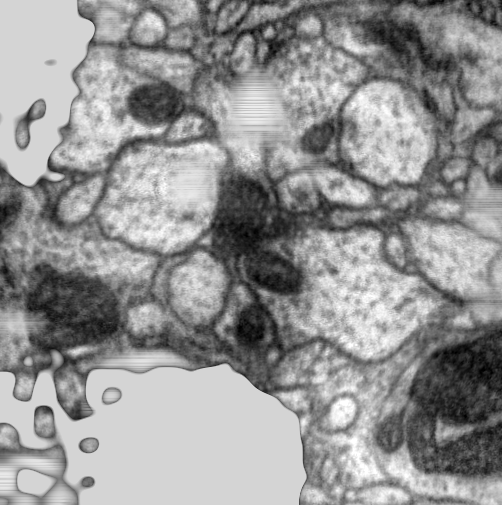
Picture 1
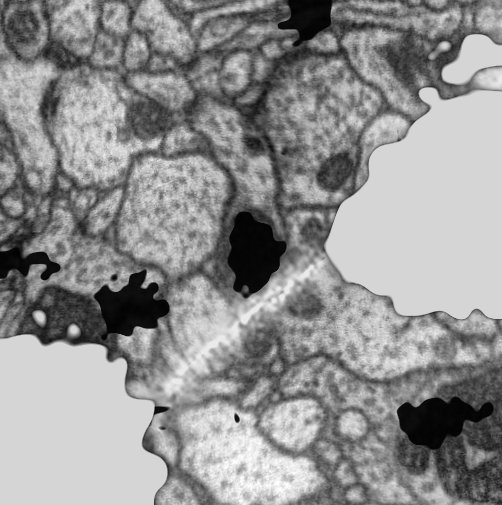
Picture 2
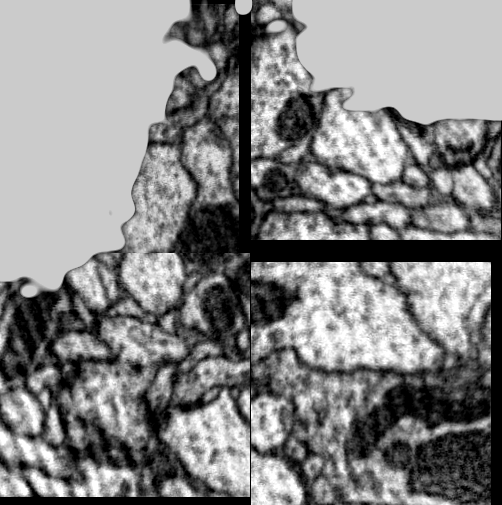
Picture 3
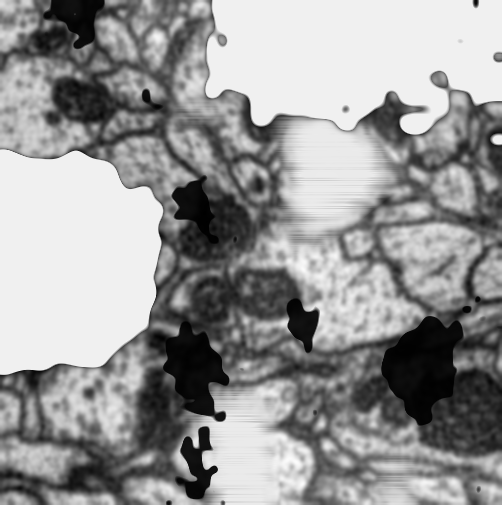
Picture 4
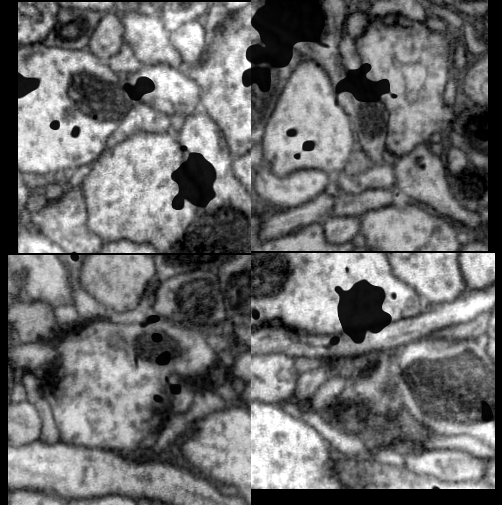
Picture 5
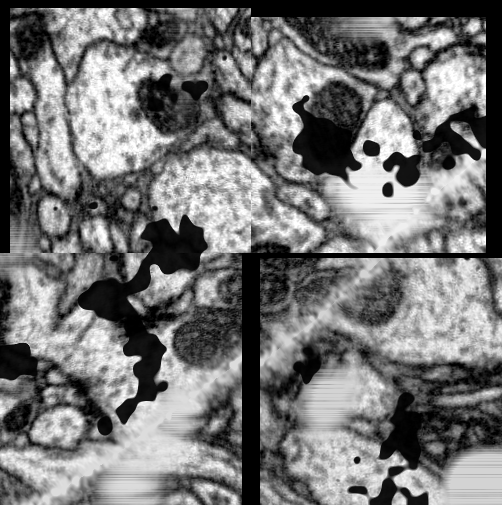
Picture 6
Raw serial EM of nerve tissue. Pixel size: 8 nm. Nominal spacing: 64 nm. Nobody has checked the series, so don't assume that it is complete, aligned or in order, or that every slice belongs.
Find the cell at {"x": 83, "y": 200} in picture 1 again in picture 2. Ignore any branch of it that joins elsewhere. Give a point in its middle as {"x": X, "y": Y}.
{"x": 102, "y": 216}

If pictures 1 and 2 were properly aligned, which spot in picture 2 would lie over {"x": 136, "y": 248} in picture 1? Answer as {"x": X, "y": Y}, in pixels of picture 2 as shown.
{"x": 144, "y": 264}

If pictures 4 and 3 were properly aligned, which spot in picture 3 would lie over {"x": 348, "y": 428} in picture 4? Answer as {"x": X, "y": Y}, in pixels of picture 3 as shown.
{"x": 346, "y": 465}

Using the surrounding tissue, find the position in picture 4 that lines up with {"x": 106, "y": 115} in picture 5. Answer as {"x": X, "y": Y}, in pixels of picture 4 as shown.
{"x": 88, "y": 118}

